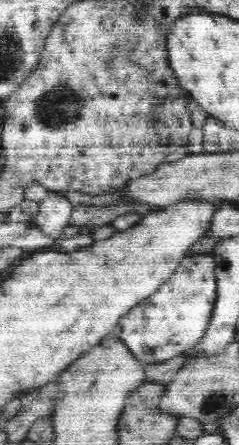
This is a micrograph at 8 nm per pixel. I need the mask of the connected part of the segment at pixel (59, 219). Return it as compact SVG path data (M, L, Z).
M50 191L46 198L39 202L39 212L32 224L53 235L70 222L72 208L64 193Z

